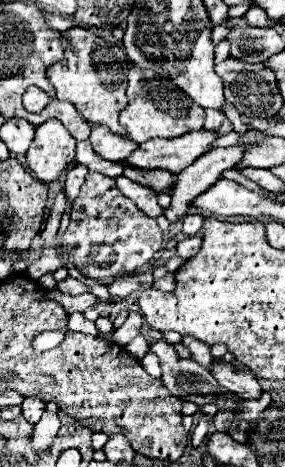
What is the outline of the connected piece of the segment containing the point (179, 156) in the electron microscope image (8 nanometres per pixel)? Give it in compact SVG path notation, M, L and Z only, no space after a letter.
M208 130L190 132L188 136L178 136L172 140L148 140L140 144L132 152L132 156L124 160L124 164L142 170L162 168L172 174L178 174L186 166L190 166L198 156L202 156L202 152L208 152L214 140L216 134Z

